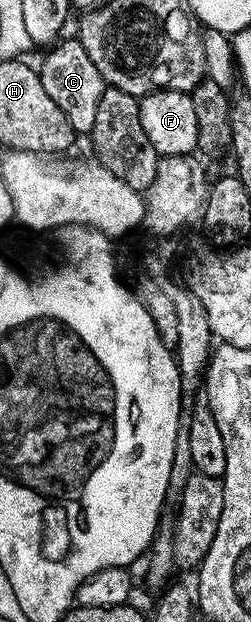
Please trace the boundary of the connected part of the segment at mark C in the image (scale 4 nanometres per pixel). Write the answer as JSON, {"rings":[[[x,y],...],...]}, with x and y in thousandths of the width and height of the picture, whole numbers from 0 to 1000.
{"rings":[[[315,61],[251,63],[195,80],[211,82],[179,92],[175,103],[155,103],[167,143],[183,143],[199,162],[215,162],[215,169],[263,182],[263,195],[279,195],[291,212],[363,214],[375,207],[375,186],[390,183],[390,162],[406,162],[422,135],[375,98],[343,92],[343,79],[327,79]]]}

